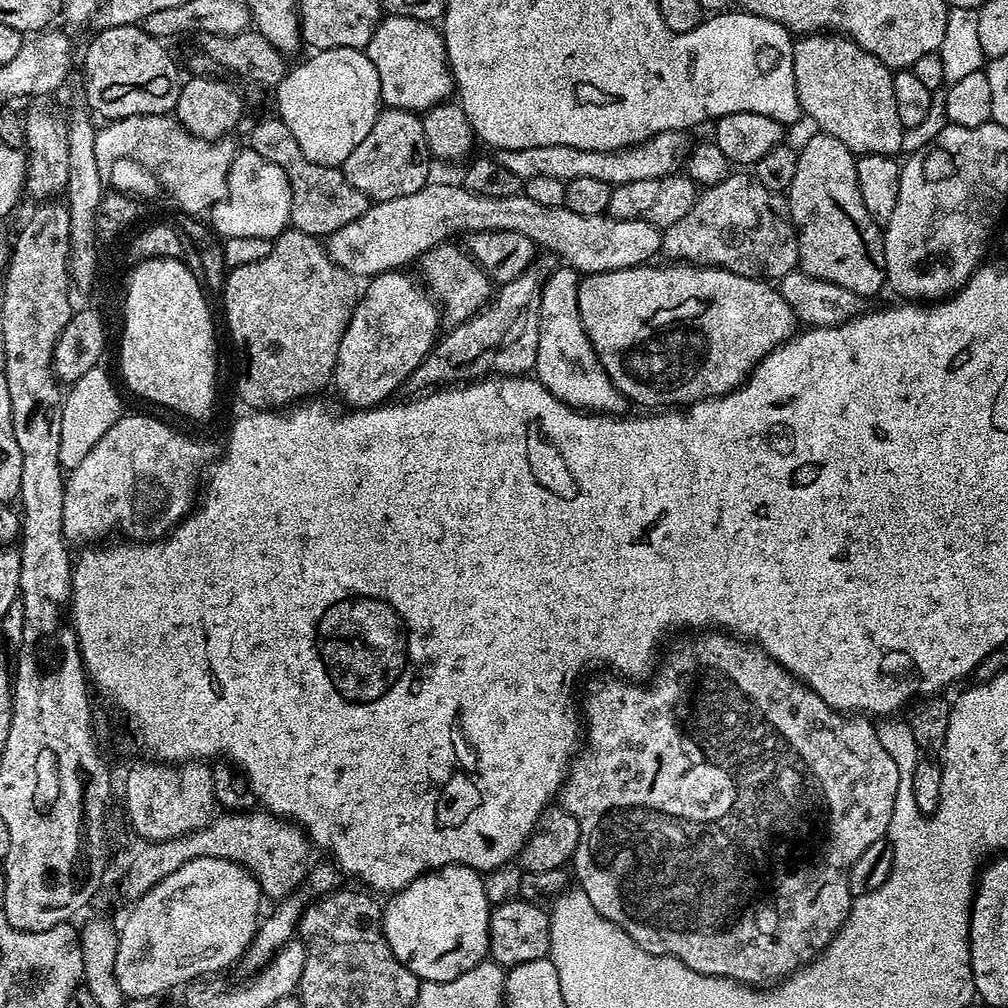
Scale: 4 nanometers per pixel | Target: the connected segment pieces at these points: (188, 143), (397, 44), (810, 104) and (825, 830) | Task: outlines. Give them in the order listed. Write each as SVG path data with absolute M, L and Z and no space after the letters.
M168 114L131 115L130 118L111 121L104 127L99 127L95 136L101 179L108 179L118 158L128 158L147 168L156 177L161 189L166 194L168 192L187 215L205 213L225 197L229 168L238 151L237 144L229 137L200 139Z
M385 15L374 30L366 53L378 72L381 101L389 108L404 108L408 112L423 114L453 95L454 81L444 37L441 29L427 20Z
M813 32L804 34L793 43L794 54L794 86L798 94L801 113L809 116L817 124L819 131L825 136L838 138L842 146L846 146L857 157L870 154L896 156L902 148L902 138L905 132L902 118L898 118L898 106L894 102L893 69L886 65L874 54L862 50L846 36Z
M720 630L693 636L696 637L693 638L692 644L680 644L673 652L666 653L667 651L665 651L659 661L658 671L647 682L625 680L616 674L596 674L593 675L596 677L589 682L588 689L585 692L583 689L582 724L586 729L586 739L568 769L562 789L562 807L580 823L580 841L576 852L572 855L570 868L574 873L575 883L586 894L586 898L590 898L590 906L594 906L594 910L598 910L598 914L602 914L602 918L610 918L610 922L614 922L622 930L626 930L630 934L630 938L634 938L634 942L642 950L655 956L673 956L675 960L681 960L686 966L690 966L690 970L694 970L698 974L721 976L727 980L735 980L737 984L749 986L772 986L783 980L785 976L791 976L805 964L815 960L823 952L824 947L836 937L836 931L846 922L854 899L852 891L848 889L848 872L854 866L858 854L862 854L862 850L866 850L866 846L871 846L873 842L887 837L890 814L894 814L894 798L898 794L898 782L900 781L898 766L894 766L894 758L890 758L886 746L882 746L876 733L877 725L871 719L860 714L848 715L843 712L835 712L829 704L822 702L822 698L818 698L815 690L808 687L803 679L786 671L777 660L771 660L765 654L764 649L757 648L743 639L725 634Z

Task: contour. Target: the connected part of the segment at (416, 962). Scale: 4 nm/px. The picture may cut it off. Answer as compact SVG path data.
M451 864L414 878L401 892L387 897L380 918L380 929L384 931L394 958L406 966L421 982L450 982L466 970L474 970L488 956L488 914L490 905L484 889L484 878L474 868L464 864Z

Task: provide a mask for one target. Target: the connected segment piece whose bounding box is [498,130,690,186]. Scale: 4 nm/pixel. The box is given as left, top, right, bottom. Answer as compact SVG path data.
M683 131L660 132L641 144L631 144L629 148L619 148L613 152L600 150L578 150L574 146L530 146L522 150L501 151L500 165L510 170L520 181L538 178L538 174L558 178L565 182L574 178L594 178L603 184L625 184L642 182L642 178L662 178L679 173L685 167L690 143Z

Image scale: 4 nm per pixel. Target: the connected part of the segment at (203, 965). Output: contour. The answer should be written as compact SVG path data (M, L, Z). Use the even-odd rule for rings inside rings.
M194 858L190 862L186 862L184 866L178 866L178 870L174 870L172 874L166 874L166 878L162 878L152 889L145 894L140 900L135 901L131 905L132 916L128 916L124 920L124 928L119 929L118 935L118 954L115 955L115 980L118 986L124 991L127 999L147 1000L159 997L159 992L168 992L172 988L180 988L184 985L198 981L207 977L207 972L216 974L219 968L228 968L232 963L239 961L244 953L248 951L248 944L252 941L252 936L256 933L258 921L261 919L260 900L262 901L262 893L260 883L252 877L252 873L244 867L243 864L235 864L232 860L226 858Z

